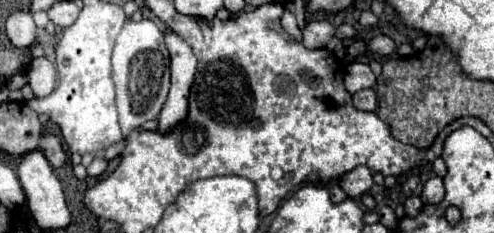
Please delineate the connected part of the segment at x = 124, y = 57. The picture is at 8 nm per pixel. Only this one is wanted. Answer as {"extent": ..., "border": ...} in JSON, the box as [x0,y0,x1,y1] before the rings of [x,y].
{"extent":[106,20,170,160],"border":[[[128,20],[124,24],[122,32],[116,38],[116,46],[112,54],[112,76],[116,84],[118,118],[120,118],[120,128],[124,138],[118,144],[106,148],[106,160],[116,158],[124,150],[128,142],[128,134],[132,134],[134,128],[138,128],[146,120],[158,118],[168,96],[170,54],[164,44],[164,32],[152,20],[140,20],[140,22]]]}

